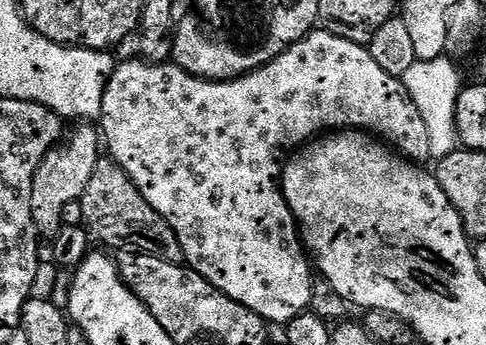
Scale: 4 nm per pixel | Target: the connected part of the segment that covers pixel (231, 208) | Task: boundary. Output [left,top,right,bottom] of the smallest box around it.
[100,30,430,326]

